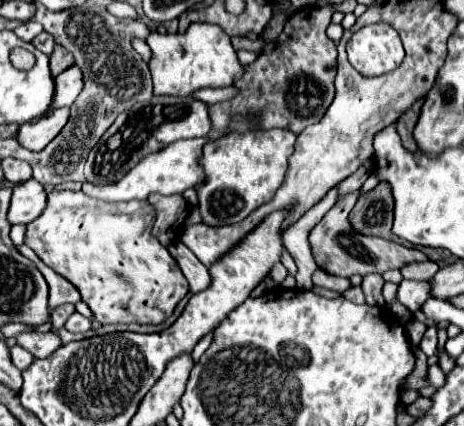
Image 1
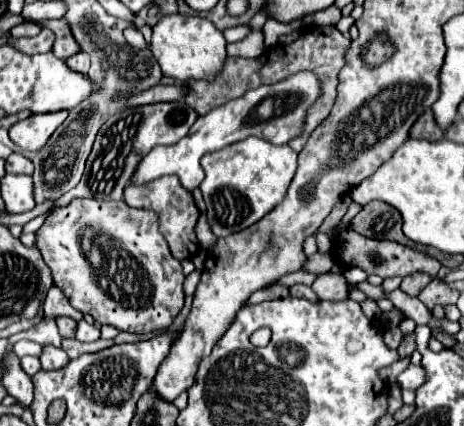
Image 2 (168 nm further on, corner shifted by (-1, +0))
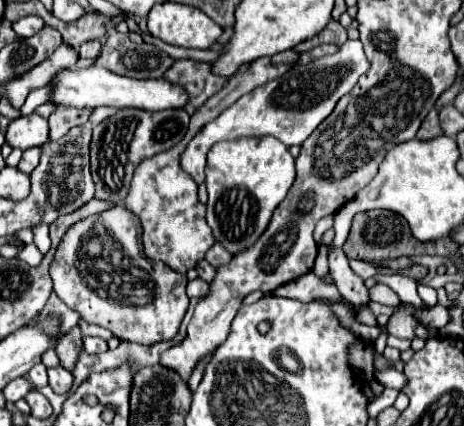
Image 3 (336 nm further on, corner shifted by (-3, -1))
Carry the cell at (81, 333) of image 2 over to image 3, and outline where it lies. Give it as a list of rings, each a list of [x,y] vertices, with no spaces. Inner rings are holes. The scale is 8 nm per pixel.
[[[85,337],[83,339],[83,349],[87,353],[103,353],[103,351],[107,351],[107,343],[99,337]]]

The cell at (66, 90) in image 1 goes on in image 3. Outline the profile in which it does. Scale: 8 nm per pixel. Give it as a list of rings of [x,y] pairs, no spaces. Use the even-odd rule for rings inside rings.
[[[91,39],[91,41],[85,41],[81,47],[79,47],[79,57],[95,57],[99,53],[99,39]]]

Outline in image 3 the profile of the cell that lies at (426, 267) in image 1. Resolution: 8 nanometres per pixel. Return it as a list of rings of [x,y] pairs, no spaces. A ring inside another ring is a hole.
[[[407,305],[405,309],[397,311],[391,319],[389,319],[389,335],[395,335],[399,339],[413,339],[415,337],[415,319],[413,319],[413,307]]]

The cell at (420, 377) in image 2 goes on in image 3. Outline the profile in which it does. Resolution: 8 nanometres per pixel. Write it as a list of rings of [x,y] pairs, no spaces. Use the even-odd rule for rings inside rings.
[[[375,369],[373,375],[385,387],[393,387],[393,389],[401,389],[403,387],[403,373],[399,373],[395,369],[381,369],[381,371]]]

